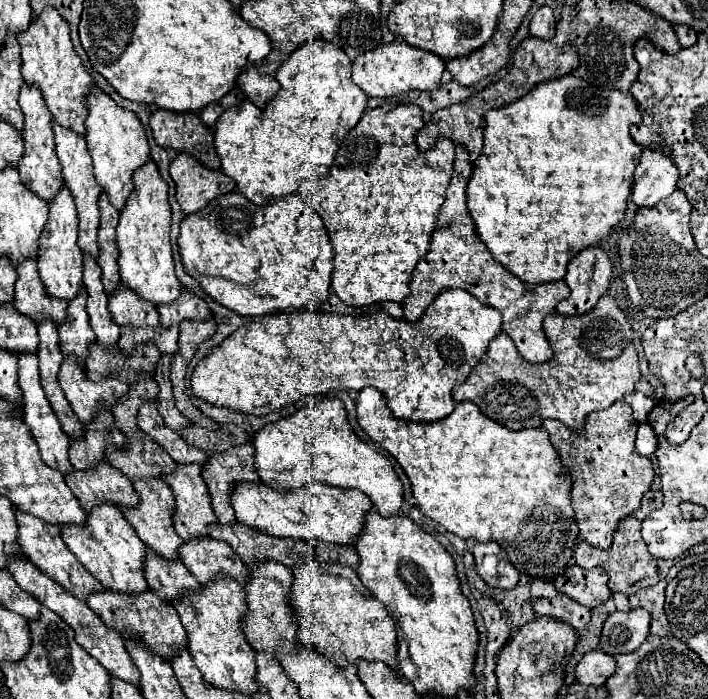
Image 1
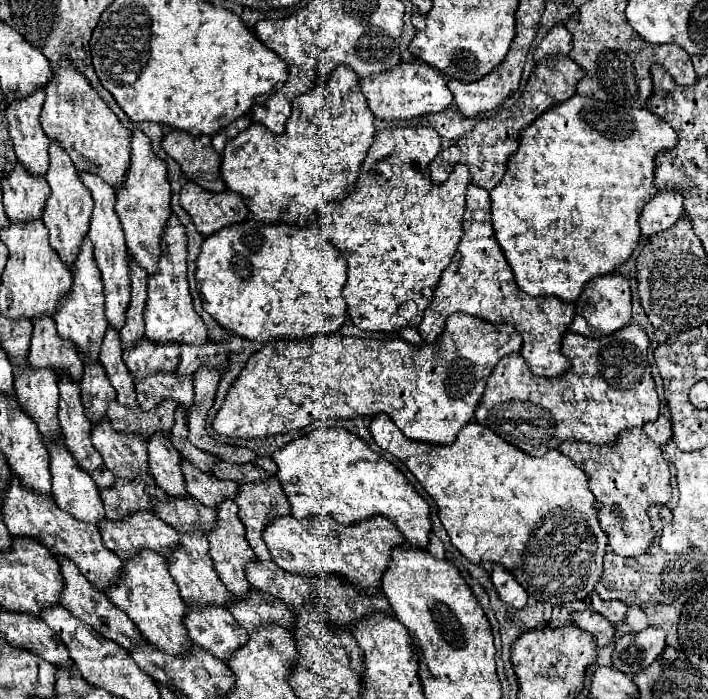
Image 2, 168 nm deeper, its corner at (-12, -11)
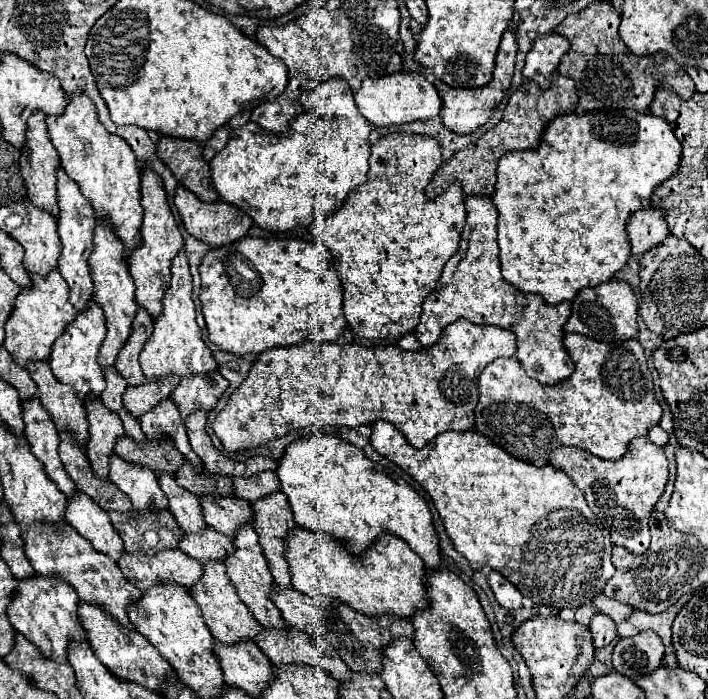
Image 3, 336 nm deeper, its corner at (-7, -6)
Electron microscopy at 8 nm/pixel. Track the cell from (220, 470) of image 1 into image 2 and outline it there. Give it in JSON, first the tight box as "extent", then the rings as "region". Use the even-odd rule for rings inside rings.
{"extent":[234,477,290,561],"region":[[[276,477],[264,479],[264,483],[240,483],[234,499],[238,505],[238,517],[246,527],[246,541],[258,559],[270,561],[270,553],[262,541],[262,529],[274,517],[288,515],[290,505]]]}

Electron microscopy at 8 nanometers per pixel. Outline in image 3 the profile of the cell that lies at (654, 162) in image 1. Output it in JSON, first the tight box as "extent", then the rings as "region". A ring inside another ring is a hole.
{"extent":[627,208,669,256],"region":[[[657,208],[637,212],[627,222],[627,236],[633,256],[641,256],[647,250],[659,246],[669,236],[663,212],[659,212]]]}

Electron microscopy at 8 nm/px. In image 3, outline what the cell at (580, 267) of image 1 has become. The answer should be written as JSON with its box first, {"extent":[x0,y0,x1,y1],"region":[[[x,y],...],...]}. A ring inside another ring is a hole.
{"extent":[563,280,637,342],"region":[[[611,280],[595,288],[581,290],[571,302],[571,318],[563,326],[565,332],[577,332],[601,342],[625,342],[637,336],[637,296],[623,280]]]}

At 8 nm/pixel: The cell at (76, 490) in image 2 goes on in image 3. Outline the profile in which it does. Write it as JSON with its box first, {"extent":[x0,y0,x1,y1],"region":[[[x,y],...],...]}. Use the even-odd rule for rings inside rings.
{"extent":[65,492,123,560],"region":[[[77,492],[75,498],[69,500],[65,510],[67,522],[95,546],[101,554],[111,556],[113,560],[119,560],[119,554],[123,554],[123,540],[119,538],[117,530],[111,526],[109,514],[95,506],[87,494]]]}

